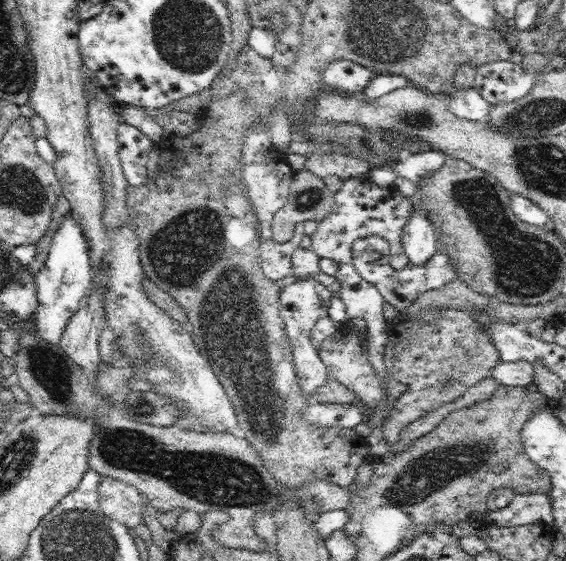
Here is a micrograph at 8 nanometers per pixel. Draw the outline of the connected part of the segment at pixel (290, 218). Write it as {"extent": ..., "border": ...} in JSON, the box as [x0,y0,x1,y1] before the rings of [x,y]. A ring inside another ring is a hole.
{"extent":[271,170,334,243],"border":[[[310,170],[293,172],[288,199],[271,223],[274,240],[284,243],[293,236],[296,225],[308,220],[322,221],[332,211],[334,194],[324,180]]]}

